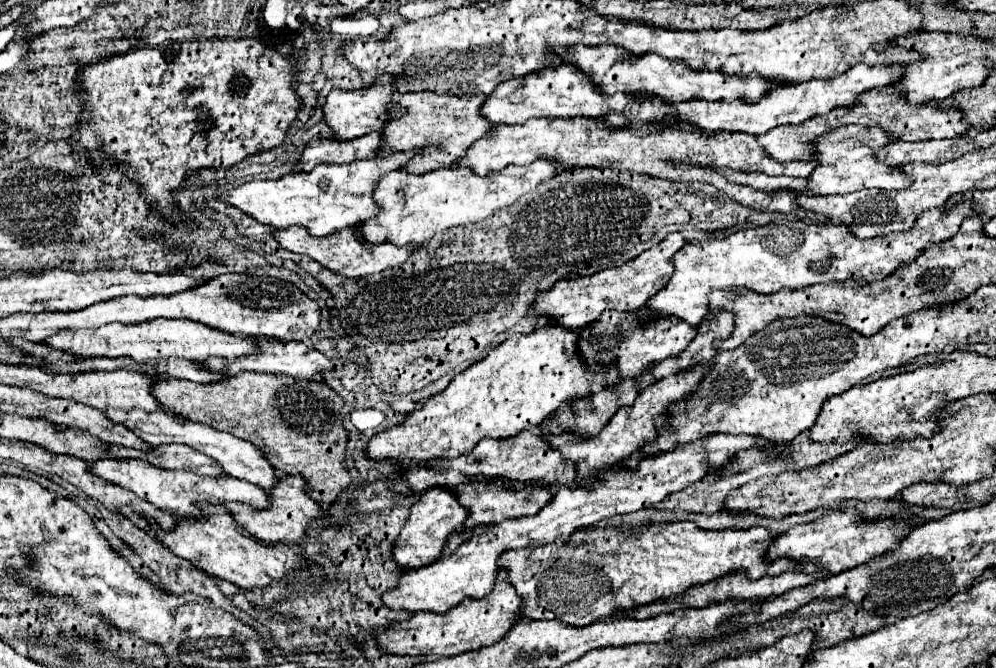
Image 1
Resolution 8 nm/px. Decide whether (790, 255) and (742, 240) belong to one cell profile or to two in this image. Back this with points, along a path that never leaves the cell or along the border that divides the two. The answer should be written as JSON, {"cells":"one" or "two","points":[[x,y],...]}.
{"cells":"one","points":[[782,261],[736,247]]}

